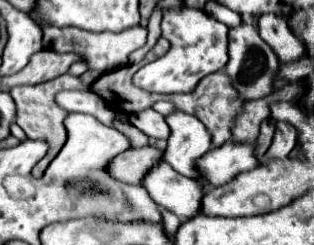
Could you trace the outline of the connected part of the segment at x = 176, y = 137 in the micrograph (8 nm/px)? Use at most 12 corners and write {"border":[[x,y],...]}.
{"border":[[167,117],[165,161],[181,175],[201,179],[195,161],[211,149],[197,117]]}

